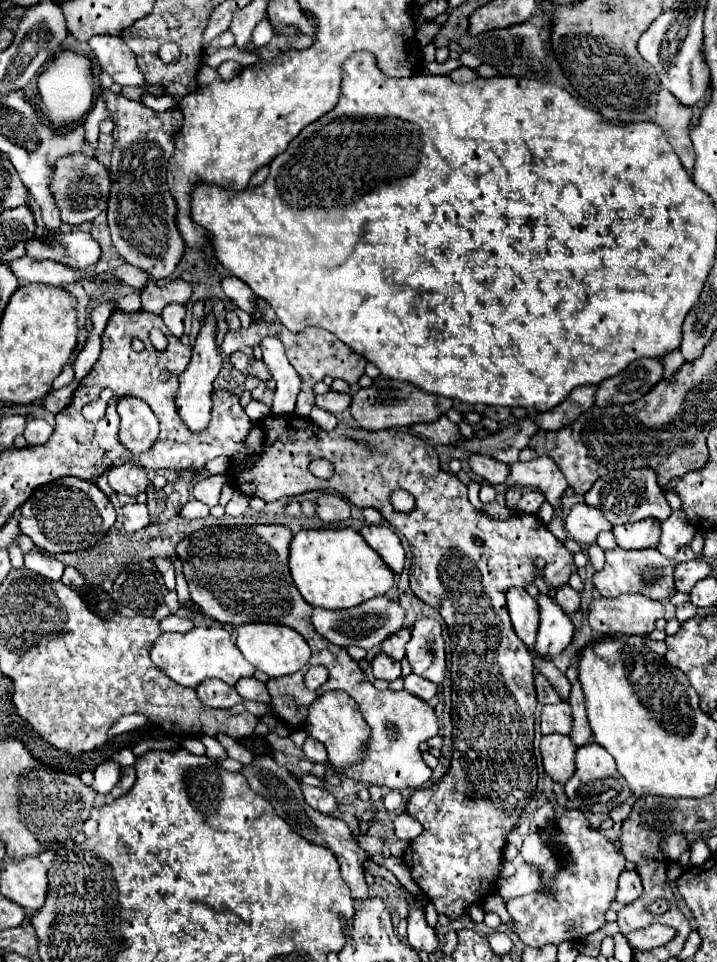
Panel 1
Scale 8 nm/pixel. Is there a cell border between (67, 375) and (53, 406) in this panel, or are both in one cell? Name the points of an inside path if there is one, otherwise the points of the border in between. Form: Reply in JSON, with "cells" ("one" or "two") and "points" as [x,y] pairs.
{"cells":"two","points":[[50,393],[55,392],[56,390],[59,390],[60,388],[63,388],[65,386],[68,386],[68,384],[72,383],[75,379]]}

